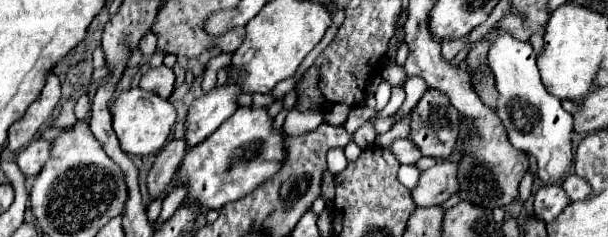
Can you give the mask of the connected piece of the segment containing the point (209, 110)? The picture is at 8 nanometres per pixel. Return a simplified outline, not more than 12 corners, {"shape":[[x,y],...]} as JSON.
{"shape":[[243,68],[191,104],[187,146],[211,136],[239,108]]}

